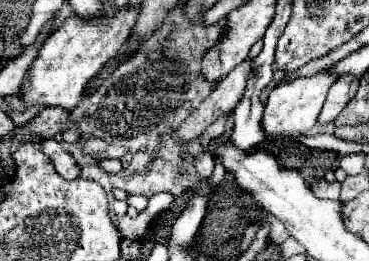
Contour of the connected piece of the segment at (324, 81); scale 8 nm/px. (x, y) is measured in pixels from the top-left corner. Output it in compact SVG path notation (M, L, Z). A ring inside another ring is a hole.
M319 71L313 77L301 77L291 83L281 83L269 93L269 99L265 103L265 113L261 119L261 129L265 131L267 139L285 139L285 137L299 137L305 135L317 121L317 115L325 103L327 91L333 85L333 77L329 77L329 71Z

